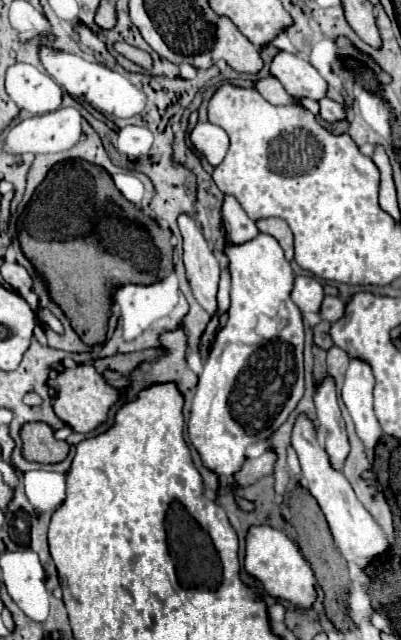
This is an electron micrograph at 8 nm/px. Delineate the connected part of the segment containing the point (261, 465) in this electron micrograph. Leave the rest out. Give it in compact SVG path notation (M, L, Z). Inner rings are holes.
M268 448L262 456L246 460L246 464L242 466L242 470L236 474L238 486L240 486L240 488L246 488L246 486L250 486L250 484L258 482L262 476L272 474L276 458L278 458L278 456L276 456L276 452L274 452L272 448Z

